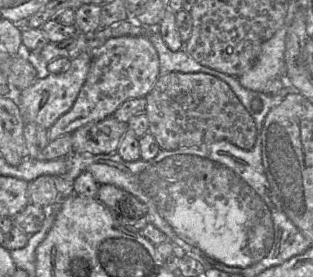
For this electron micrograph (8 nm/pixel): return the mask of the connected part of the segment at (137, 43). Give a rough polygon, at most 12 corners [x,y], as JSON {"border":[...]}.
{"border":[[147,38],[91,52],[86,80],[48,141],[112,116],[158,78]]}

